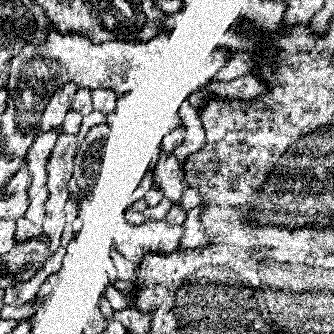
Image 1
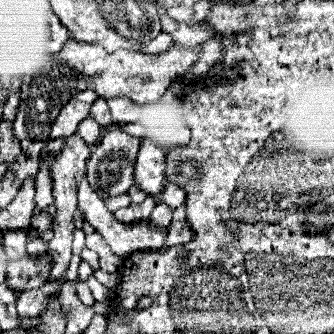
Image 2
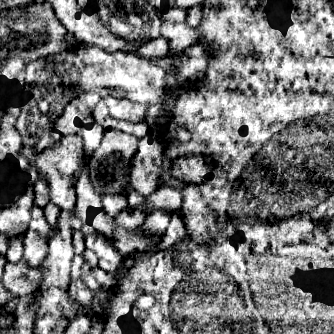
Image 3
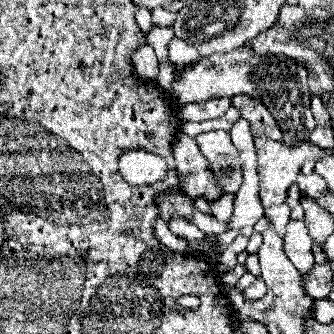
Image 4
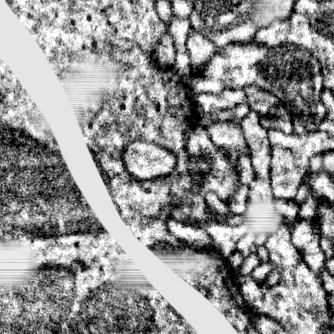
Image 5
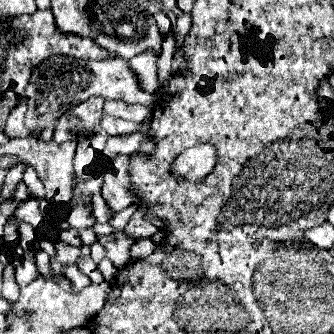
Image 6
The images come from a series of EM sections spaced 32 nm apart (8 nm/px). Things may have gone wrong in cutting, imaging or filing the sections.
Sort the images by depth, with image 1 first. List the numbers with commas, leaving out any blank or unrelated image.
1, 2, 3, 4, 5, 6

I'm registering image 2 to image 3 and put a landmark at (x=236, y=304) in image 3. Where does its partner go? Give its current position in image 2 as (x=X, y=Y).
(x=236, y=304)

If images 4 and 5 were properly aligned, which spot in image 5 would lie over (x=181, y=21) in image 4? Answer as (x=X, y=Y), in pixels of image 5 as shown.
(x=197, y=10)

